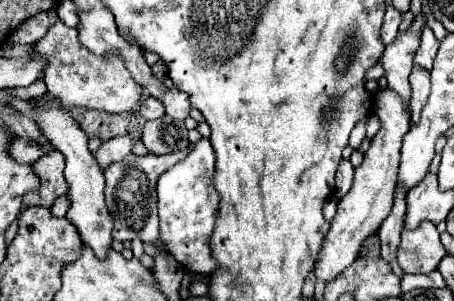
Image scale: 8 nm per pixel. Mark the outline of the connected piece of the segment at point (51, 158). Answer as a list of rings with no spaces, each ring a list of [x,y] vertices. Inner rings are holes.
[[[52,151],[52,153],[42,155],[32,167],[38,173],[42,185],[40,185],[38,193],[34,193],[34,195],[32,193],[26,193],[24,205],[26,207],[30,207],[30,205],[52,207],[52,203],[58,197],[66,195],[66,191],[70,189],[68,187],[68,181],[64,179],[64,157],[62,157],[62,153]]]

